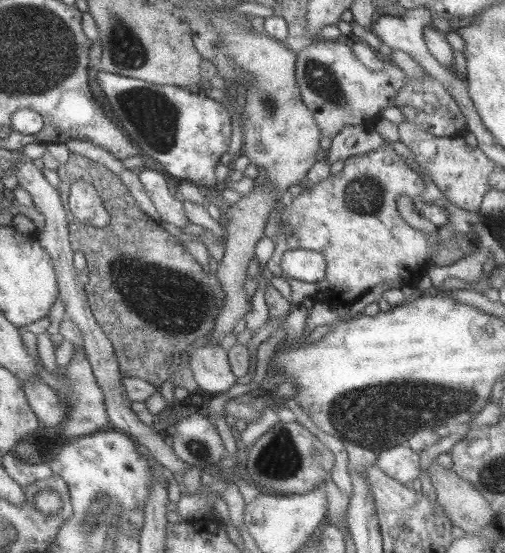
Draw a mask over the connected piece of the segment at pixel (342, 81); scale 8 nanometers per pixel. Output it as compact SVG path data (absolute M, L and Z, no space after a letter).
M317 40L299 54L297 81L303 92L302 100L315 113L322 137L334 139L352 125L372 129L382 109L393 105L396 93L408 78L391 60L386 59L383 65L377 73L363 67L356 60L351 41Z

